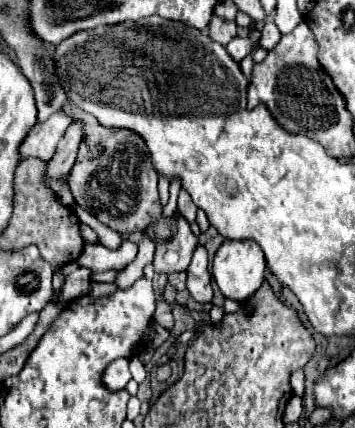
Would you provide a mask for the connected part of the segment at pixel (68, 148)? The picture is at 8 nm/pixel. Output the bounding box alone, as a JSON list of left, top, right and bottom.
[44,123,82,209]

